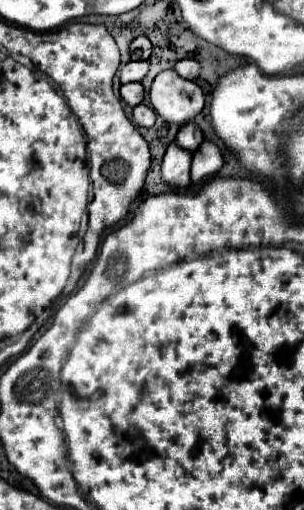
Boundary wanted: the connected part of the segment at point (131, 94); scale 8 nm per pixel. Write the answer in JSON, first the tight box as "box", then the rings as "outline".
{"box":[121,83,143,107],"outline":[[[127,83],[121,85],[121,97],[125,103],[129,103],[131,107],[139,105],[143,101],[143,85],[141,83]]]}

